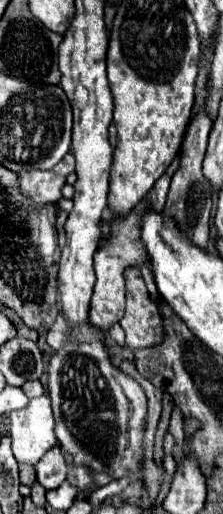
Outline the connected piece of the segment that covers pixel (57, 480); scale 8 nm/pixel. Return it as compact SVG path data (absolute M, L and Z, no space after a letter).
M58 447L50 449L40 459L40 463L36 465L36 479L38 479L38 483L46 491L58 489L60 483L64 483L66 473L68 473L68 465L66 465L66 461L64 461L64 457L62 457L62 453L60 453Z

